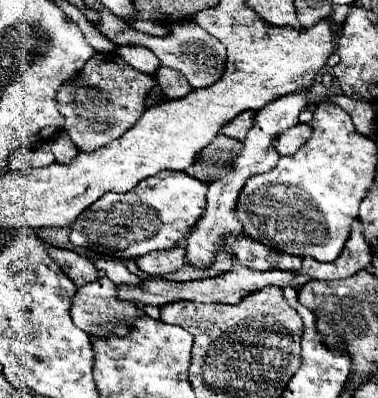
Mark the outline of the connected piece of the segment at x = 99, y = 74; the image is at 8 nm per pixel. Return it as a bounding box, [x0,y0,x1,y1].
[56,53,154,153]

